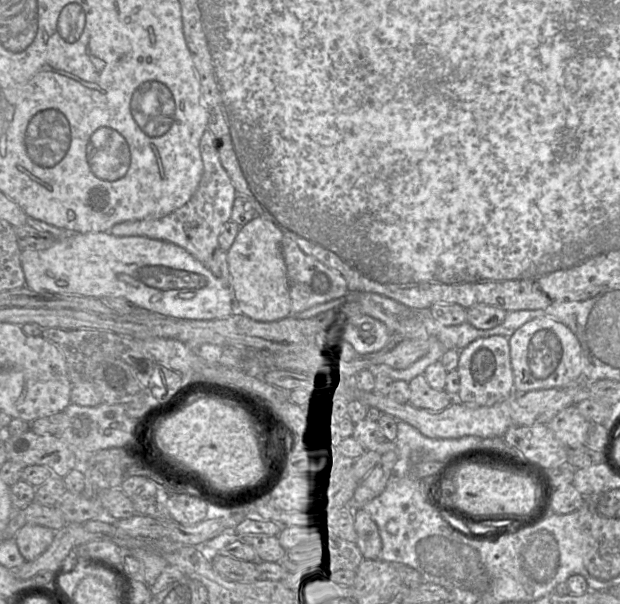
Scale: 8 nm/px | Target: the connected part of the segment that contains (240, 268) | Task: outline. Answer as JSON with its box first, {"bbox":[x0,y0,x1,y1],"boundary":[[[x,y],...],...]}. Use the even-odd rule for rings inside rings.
{"bbox":[226,217,291,322],"boundary":[[[257,217],[242,226],[226,252],[235,313],[268,322],[291,315],[291,299],[286,264],[282,253],[283,232],[272,221]]]}

